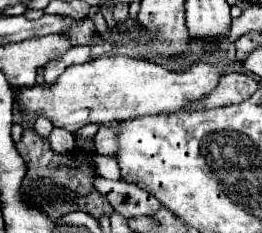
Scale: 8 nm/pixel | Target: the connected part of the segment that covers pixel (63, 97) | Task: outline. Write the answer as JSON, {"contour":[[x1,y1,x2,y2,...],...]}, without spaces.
{"contour":[[226,52,226,58,218,64,196,60,186,70,174,72,162,64,150,62,146,58,130,56,102,56,86,64,70,66,52,86,30,86,20,88,18,102,26,114,42,114,52,120,54,126,76,132,84,124,110,124,116,120,126,120,144,114,178,112,188,104,208,96,222,74,236,64,234,52]]}

